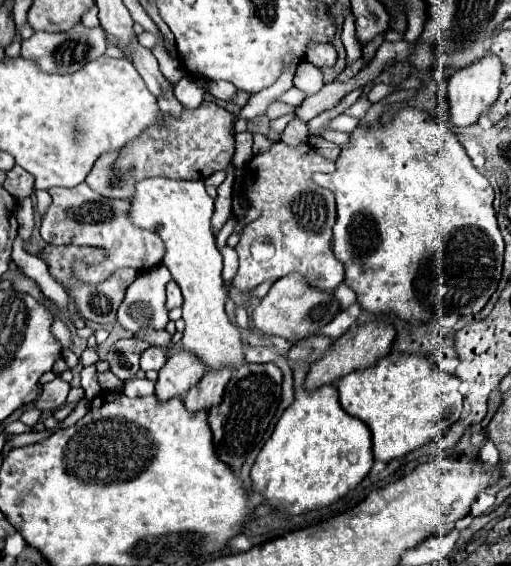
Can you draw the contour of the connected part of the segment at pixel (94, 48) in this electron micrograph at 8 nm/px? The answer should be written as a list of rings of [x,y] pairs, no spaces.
[[[79,22],[69,32],[53,32],[53,34],[51,32],[35,32],[29,40],[21,42],[21,56],[35,60],[41,66],[41,70],[69,74],[69,72],[81,70],[87,62],[103,56],[105,48],[107,48],[107,40],[105,40],[103,28],[101,26],[87,28]]]

